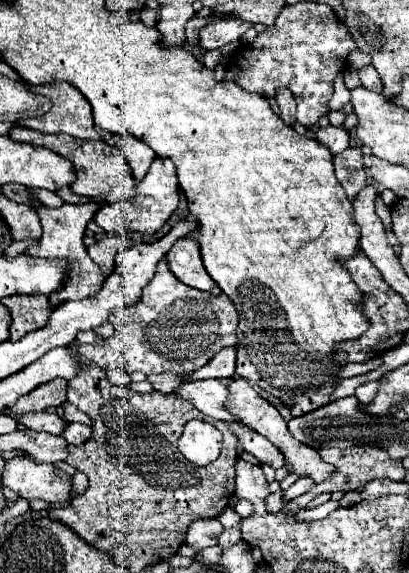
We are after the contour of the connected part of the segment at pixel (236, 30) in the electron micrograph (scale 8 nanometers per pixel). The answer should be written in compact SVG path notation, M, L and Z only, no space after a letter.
M238 19L212 21L200 29L200 45L204 49L220 49L226 43L238 41L250 27L252 23L238 21Z

